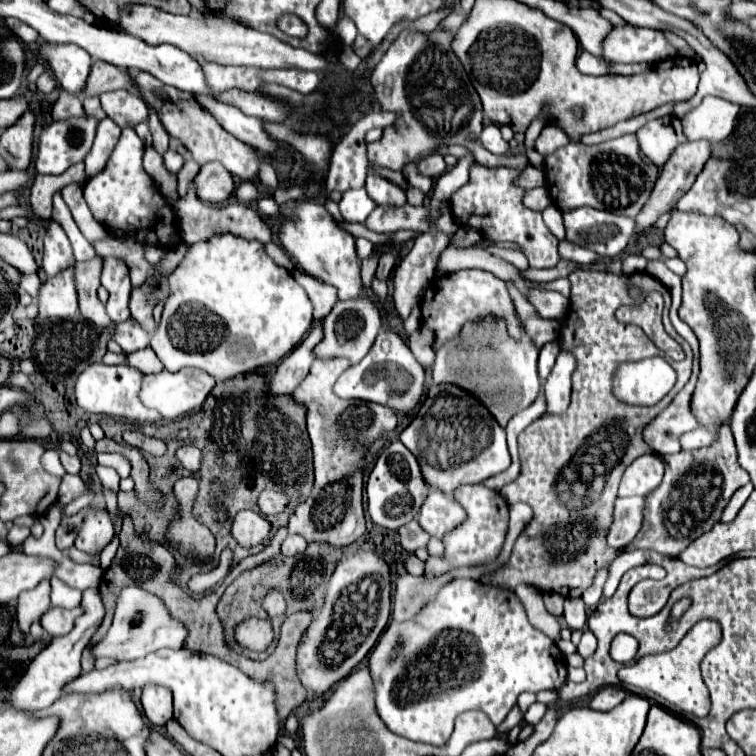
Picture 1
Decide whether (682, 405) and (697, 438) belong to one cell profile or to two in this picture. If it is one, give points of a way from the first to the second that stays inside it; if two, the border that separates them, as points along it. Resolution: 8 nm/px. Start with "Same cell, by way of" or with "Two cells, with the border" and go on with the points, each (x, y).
Two cells, with the border (682, 450), (680, 437), (684, 435), (684, 433), (689, 433), (694, 429), (704, 427)

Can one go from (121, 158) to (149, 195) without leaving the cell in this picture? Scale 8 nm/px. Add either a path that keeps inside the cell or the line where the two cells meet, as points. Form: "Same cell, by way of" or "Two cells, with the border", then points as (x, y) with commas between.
Same cell, by way of (140, 185)

